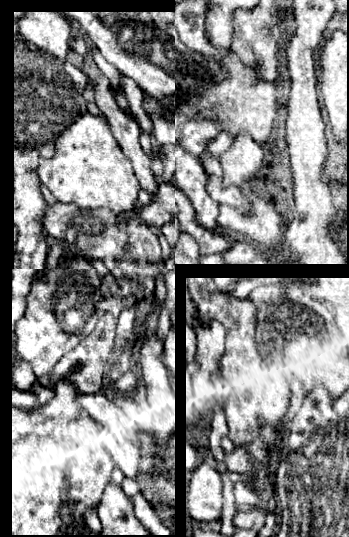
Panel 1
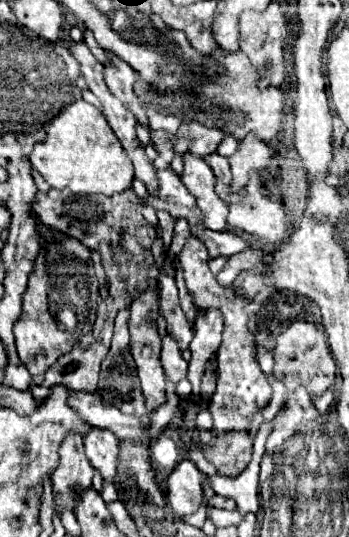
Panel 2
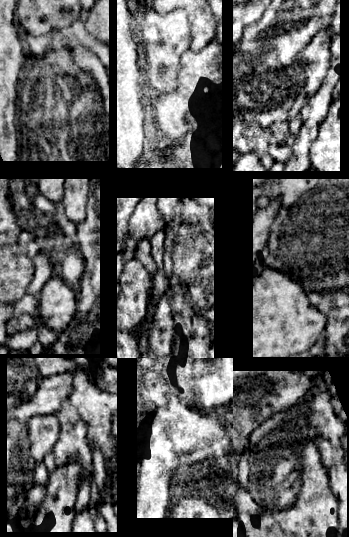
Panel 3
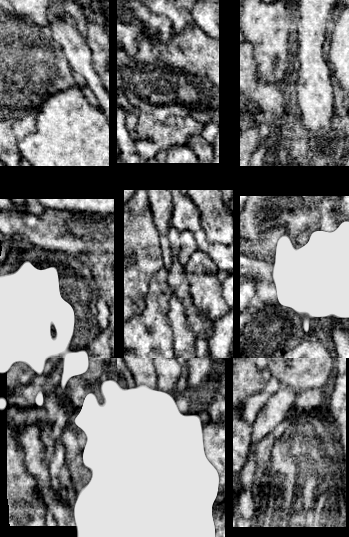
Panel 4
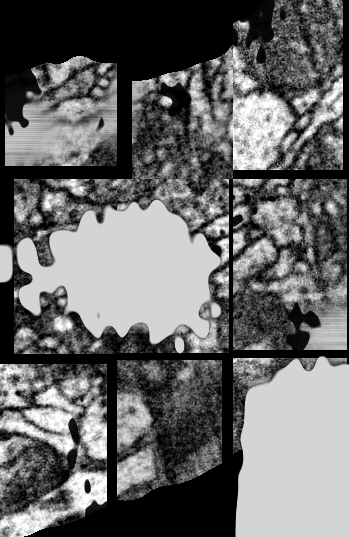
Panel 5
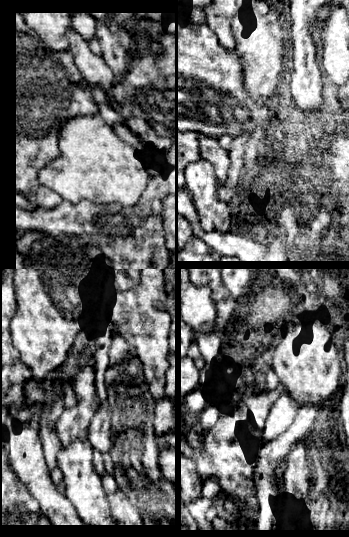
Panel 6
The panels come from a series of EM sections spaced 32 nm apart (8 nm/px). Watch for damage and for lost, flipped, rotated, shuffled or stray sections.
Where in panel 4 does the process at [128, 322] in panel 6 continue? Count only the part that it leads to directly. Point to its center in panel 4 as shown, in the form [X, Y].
[150, 334]

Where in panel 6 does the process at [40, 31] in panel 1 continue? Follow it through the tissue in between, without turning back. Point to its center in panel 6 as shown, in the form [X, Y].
[49, 19]

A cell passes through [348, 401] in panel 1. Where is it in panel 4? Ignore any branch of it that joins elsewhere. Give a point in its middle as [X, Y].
[311, 399]

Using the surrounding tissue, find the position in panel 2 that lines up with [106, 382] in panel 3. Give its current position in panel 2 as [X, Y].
[31, 405]

